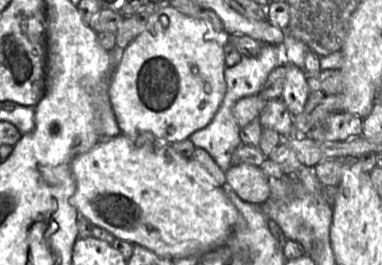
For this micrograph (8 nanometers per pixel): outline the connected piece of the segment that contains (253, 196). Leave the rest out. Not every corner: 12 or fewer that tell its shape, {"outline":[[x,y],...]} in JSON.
{"outline":[[231,166],[226,183],[245,202],[261,204],[270,196],[260,167]]}

